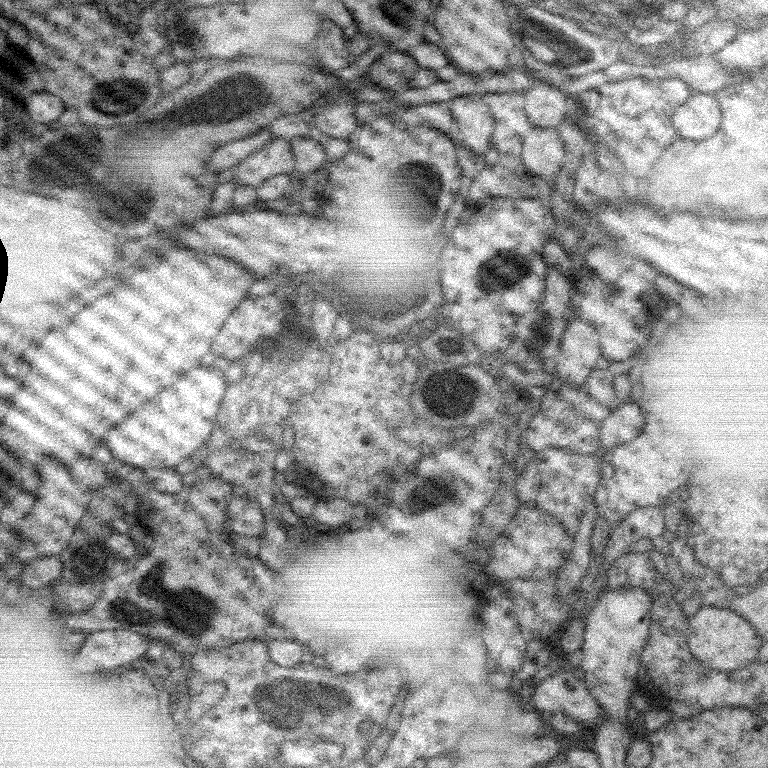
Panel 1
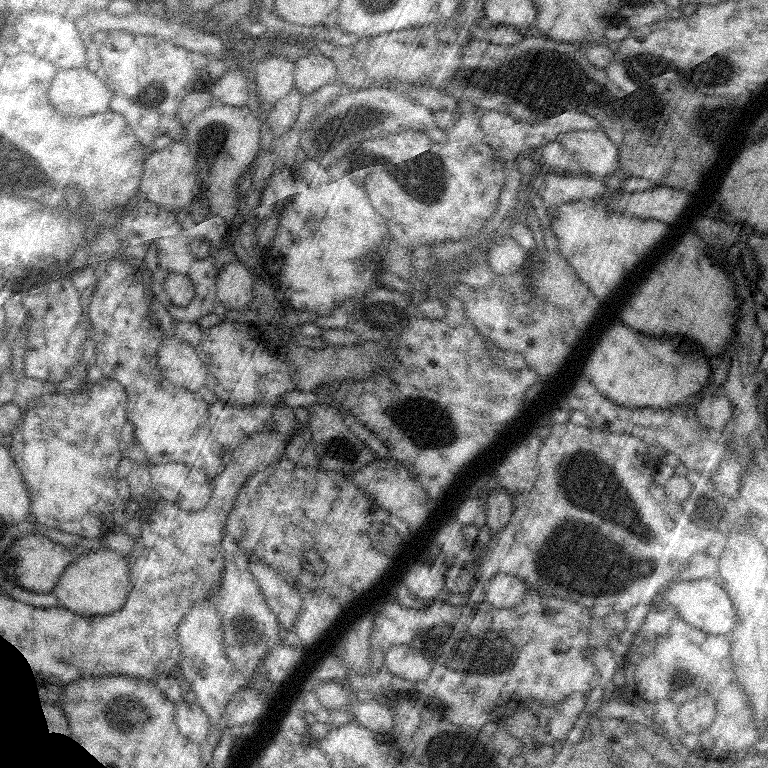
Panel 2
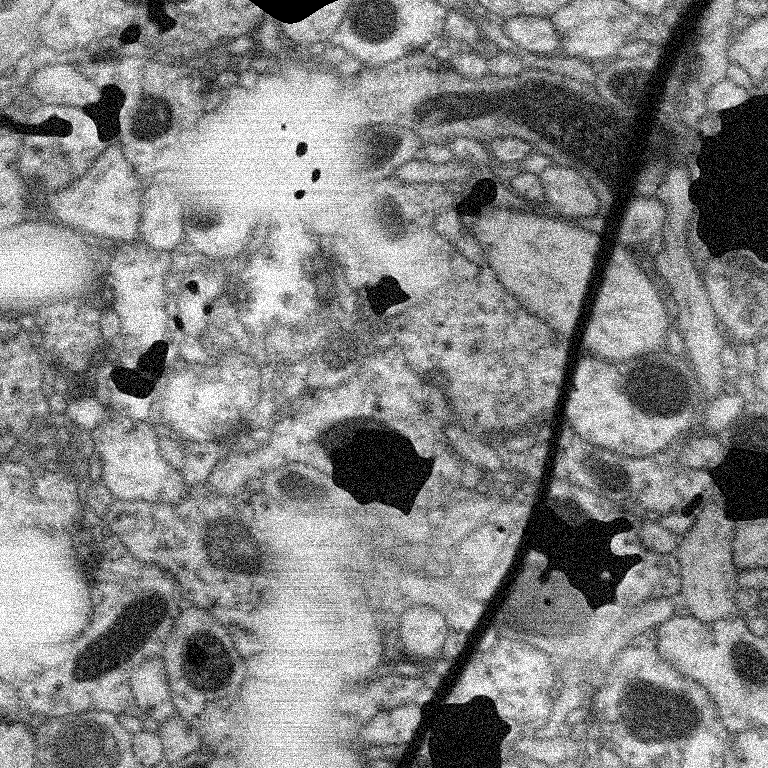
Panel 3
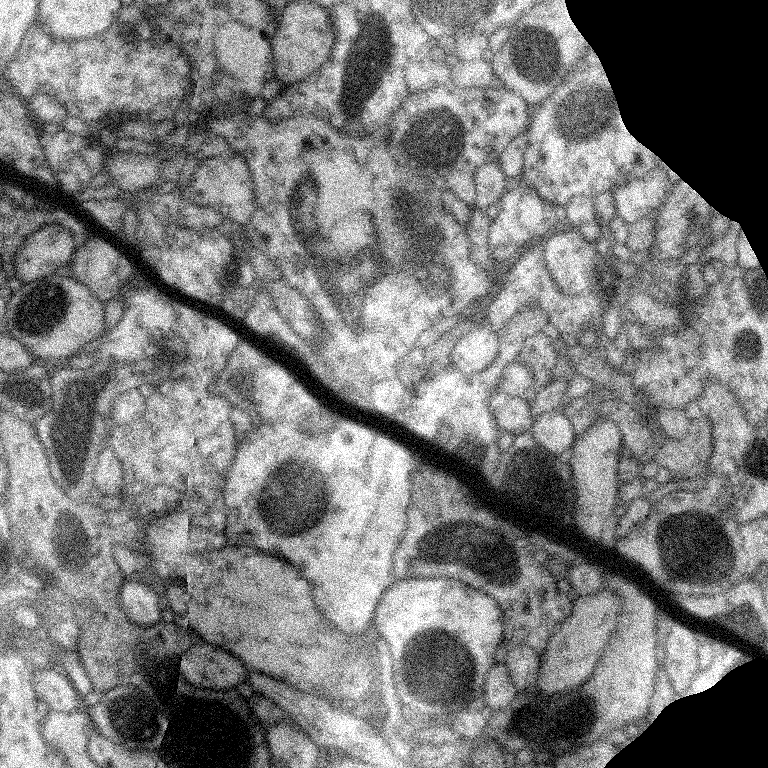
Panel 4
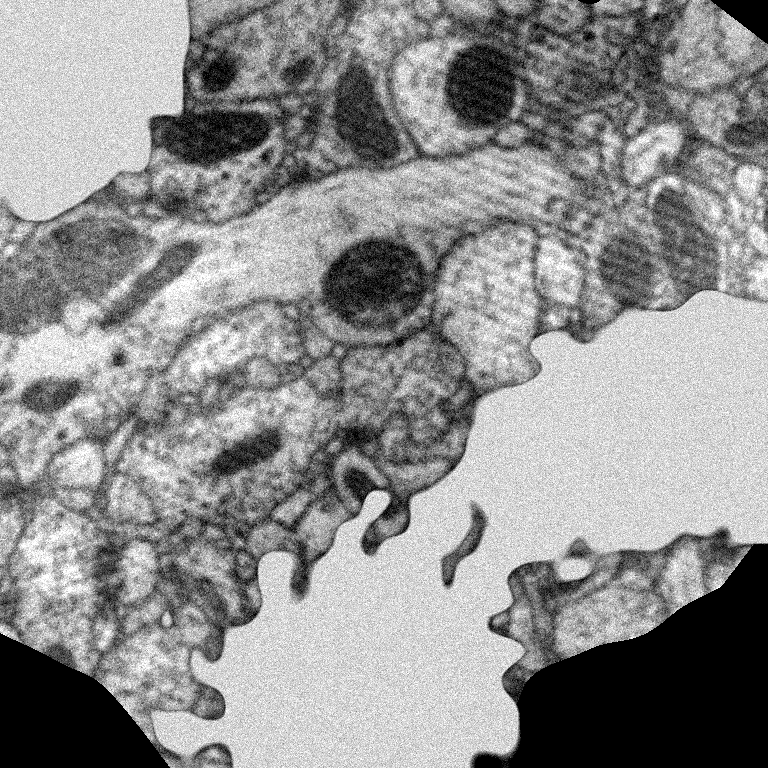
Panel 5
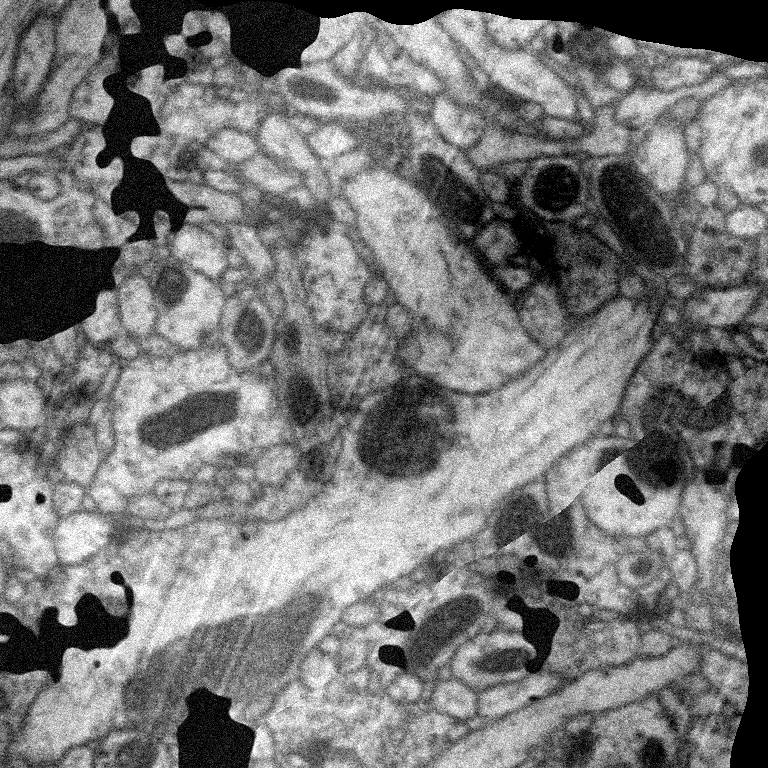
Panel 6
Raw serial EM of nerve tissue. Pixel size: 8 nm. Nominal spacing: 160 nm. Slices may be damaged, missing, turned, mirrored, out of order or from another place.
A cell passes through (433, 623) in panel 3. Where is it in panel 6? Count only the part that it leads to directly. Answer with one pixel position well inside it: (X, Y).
(318, 672)

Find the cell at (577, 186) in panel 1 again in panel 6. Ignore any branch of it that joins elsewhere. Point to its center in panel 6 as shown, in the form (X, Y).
(101, 320)

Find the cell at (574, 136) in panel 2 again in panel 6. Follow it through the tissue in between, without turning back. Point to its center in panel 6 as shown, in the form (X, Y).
(543, 314)

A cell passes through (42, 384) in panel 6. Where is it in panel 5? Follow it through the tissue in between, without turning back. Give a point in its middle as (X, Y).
(201, 561)

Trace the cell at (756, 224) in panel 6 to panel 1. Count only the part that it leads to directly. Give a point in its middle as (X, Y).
(42, 108)

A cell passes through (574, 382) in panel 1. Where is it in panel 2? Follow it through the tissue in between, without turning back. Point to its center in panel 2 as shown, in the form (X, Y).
(236, 285)

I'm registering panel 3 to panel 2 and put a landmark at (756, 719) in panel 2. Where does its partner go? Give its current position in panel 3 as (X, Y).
(719, 757)

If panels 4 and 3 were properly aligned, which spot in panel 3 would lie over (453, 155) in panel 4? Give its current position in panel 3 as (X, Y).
(232, 676)

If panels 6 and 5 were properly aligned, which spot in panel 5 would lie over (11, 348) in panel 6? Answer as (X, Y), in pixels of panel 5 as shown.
(178, 640)

